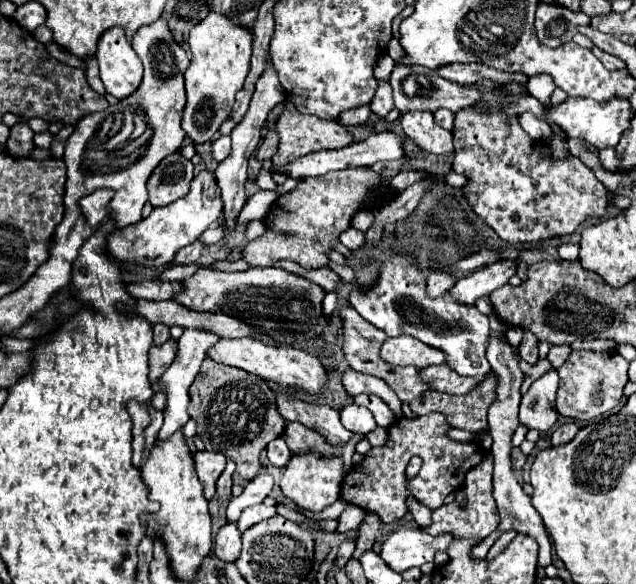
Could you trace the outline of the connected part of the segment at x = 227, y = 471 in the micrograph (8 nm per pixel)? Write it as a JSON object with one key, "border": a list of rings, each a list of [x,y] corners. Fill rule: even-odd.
{"border":[[[228,458],[228,460],[226,460],[226,468],[224,468],[222,476],[218,478],[218,496],[222,496],[222,498],[230,498],[232,474],[234,474],[234,462]]]}

